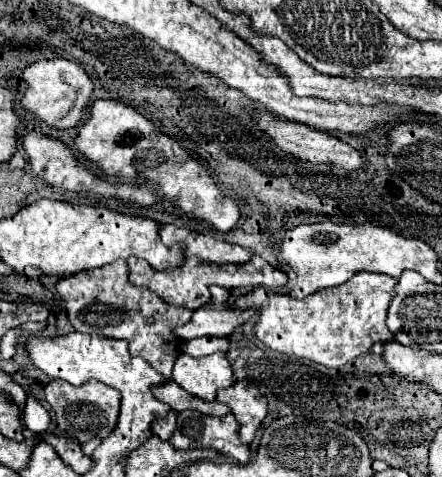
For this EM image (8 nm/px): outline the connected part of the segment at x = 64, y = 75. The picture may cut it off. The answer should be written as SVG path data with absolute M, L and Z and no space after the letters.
M62 57L32 63L28 69L24 69L24 83L26 83L26 93L22 99L24 109L56 129L76 127L80 119L86 115L90 97L94 93L94 83L82 69L82 65L78 61L68 61Z

